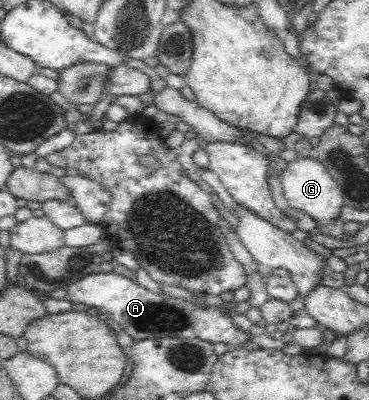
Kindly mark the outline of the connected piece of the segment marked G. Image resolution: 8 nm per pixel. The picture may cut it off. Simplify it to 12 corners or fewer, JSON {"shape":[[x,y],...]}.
{"shape":[[314,155],[280,175],[291,207],[335,224],[344,193]]}

